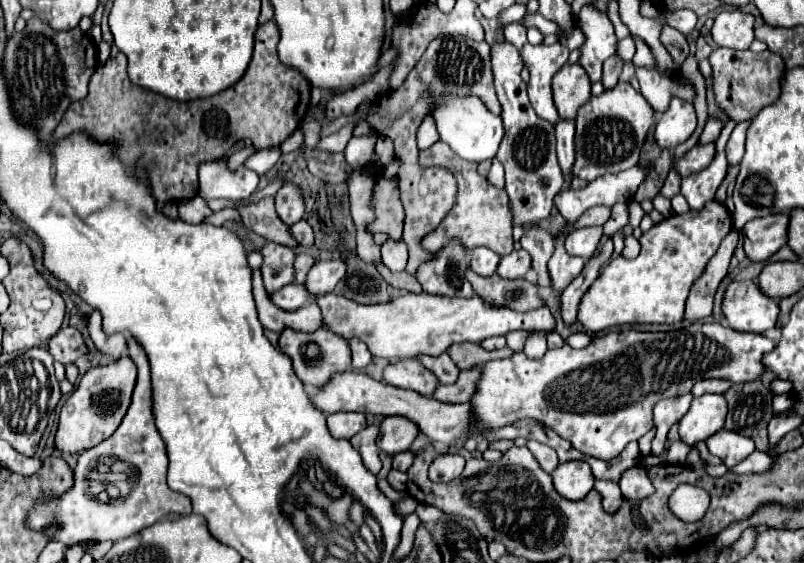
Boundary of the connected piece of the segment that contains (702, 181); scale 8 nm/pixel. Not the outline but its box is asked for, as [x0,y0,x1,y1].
[682,119,736,209]

